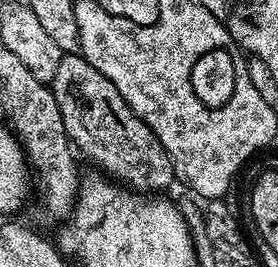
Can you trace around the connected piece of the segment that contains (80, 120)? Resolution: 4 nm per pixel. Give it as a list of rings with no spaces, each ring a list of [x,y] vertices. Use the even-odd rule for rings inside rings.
[[[62,53],[51,89],[55,96],[55,104],[59,104],[59,116],[63,116],[63,128],[67,132],[70,143],[76,147],[82,159],[83,157],[90,158],[97,165],[94,167],[98,171],[114,179],[123,180],[126,187],[134,188],[139,192],[165,192],[165,189],[175,182],[173,165],[167,156],[167,148],[159,144],[159,136],[155,136],[155,132],[147,128],[142,118],[135,116],[127,100],[119,96],[119,88],[115,88],[115,84],[111,84],[111,80],[107,80],[107,76],[99,72],[99,68],[91,68],[91,64],[87,64],[87,60],[81,57],[80,53]]]

